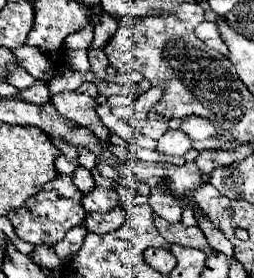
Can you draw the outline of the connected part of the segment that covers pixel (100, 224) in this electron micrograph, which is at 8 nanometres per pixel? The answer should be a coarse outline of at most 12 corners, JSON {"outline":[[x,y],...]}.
{"outline":[[118,205],[110,213],[90,213],[84,219],[88,233],[110,233],[126,219]]}

